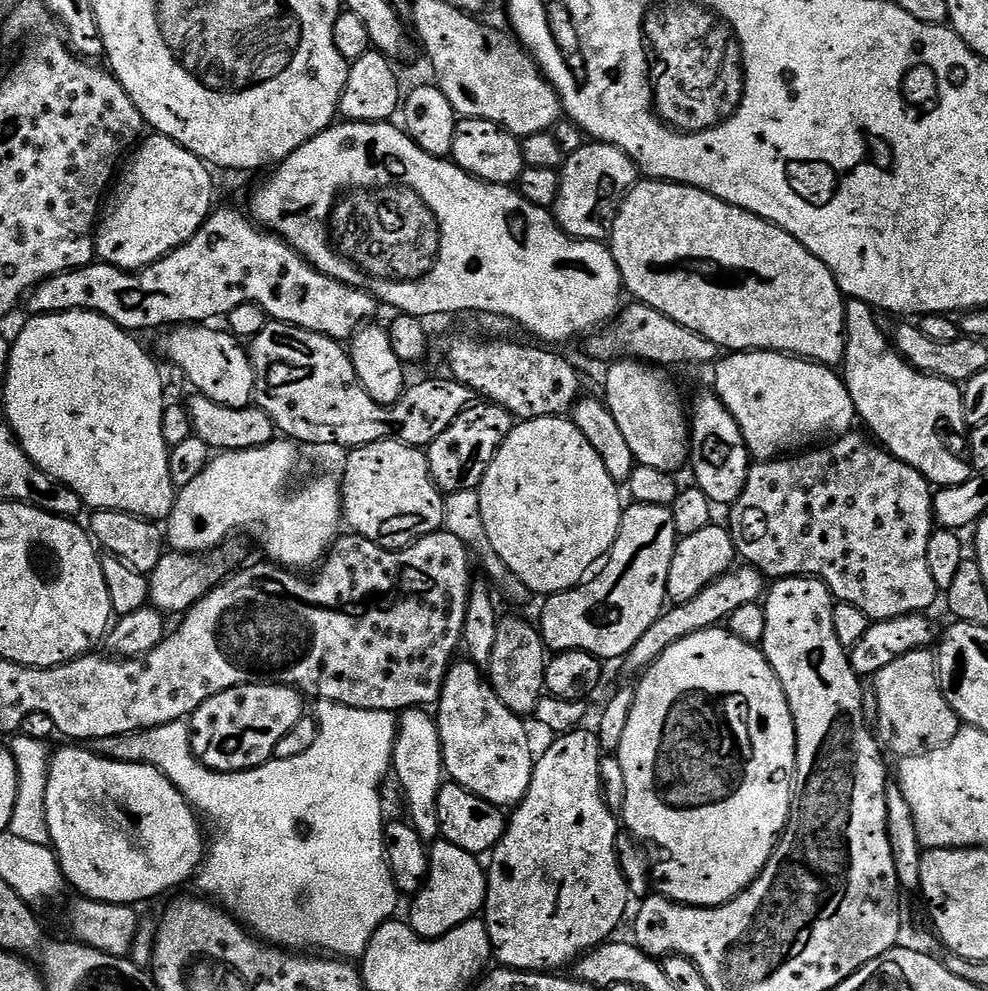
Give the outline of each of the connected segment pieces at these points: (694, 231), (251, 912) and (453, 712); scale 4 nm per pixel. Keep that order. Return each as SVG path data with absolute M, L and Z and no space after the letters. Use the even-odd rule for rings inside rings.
M641 179L628 189L614 215L610 220L610 247L612 257L620 271L623 287L633 292L639 303L650 306L666 318L678 322L678 326L686 326L686 330L694 330L694 334L702 334L702 338L710 338L720 349L734 352L785 352L788 356L799 356L806 360L815 360L817 364L836 366L844 359L844 305L846 297L836 285L834 274L814 254L805 250L786 230L750 214L733 204L722 202L709 192L703 192L689 184L673 184L666 180Z
M316 700L314 706L316 706L314 715L318 726L318 739L314 742L314 746L310 746L306 754L298 754L298 758L285 760L273 758L262 766L252 768L249 772L213 772L212 769L206 767L192 749L192 729L187 719L166 722L157 728L134 732L131 736L115 736L97 740L94 748L99 755L107 756L109 760L127 760L156 765L156 769L188 799L189 804L203 817L210 829L210 843L207 845L204 863L200 866L194 884L205 892L201 893L209 901L215 902L224 911L232 913L239 923L251 929L259 939L275 947L285 950L319 950L321 953L331 954L336 958L360 958L367 950L367 944L375 931L397 915L398 893L396 884L392 881L392 871L388 868L388 860L384 856L386 815L384 816L384 808L380 805L380 783L383 782L384 775L389 775L392 767L392 751L396 741L398 720L390 712L358 710L329 700Z
M457 659L448 669L439 701L434 708L434 719L444 755L444 770L451 783L462 786L470 794L495 804L497 808L508 810L520 803L530 786L534 767L534 752L532 756L528 732L524 729L525 721L501 702L485 673L471 660Z

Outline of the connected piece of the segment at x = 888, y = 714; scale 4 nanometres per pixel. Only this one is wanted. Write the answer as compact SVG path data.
M919 648L896 656L890 666L882 666L882 670L874 677L878 696L878 720L874 728L879 743L887 751L889 748L896 758L946 746L946 742L960 732L962 721L950 702L946 702L940 689L936 658L935 651Z

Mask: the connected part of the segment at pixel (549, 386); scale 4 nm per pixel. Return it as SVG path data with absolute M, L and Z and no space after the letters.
M456 336L448 344L448 368L451 379L462 382L462 386L466 386L477 397L483 398L487 403L502 406L517 421L535 420L537 416L562 416L567 417L572 409L576 406L576 401L581 399L580 392L580 376L576 373L576 368L564 356L559 356L559 351L549 350L544 346L536 346L540 348L531 348L528 344L511 344L508 340L467 340L464 336Z

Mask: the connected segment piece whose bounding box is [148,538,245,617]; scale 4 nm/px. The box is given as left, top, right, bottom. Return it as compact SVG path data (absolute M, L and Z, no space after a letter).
M236 538L229 539L219 548L207 554L189 554L175 550L165 551L158 566L154 566L154 570L148 576L149 605L169 617L176 615L179 617L181 614L186 614L202 597L215 590L219 584L223 584L245 563L244 548L238 541L239 539Z

